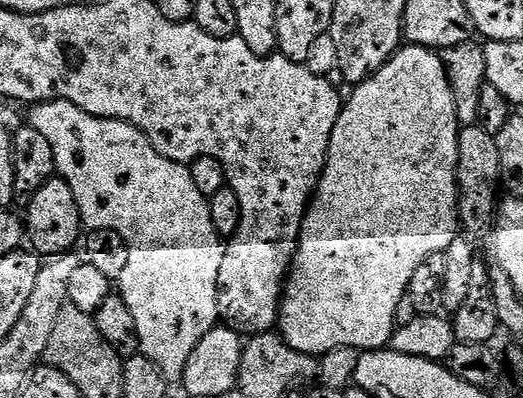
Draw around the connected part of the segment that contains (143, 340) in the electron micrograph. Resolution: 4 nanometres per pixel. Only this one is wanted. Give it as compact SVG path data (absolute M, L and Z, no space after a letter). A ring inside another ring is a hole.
M51 99L48 103L31 106L29 111L29 126L35 127L41 135L48 137L48 141L54 146L54 164L57 174L68 181L68 185L80 205L83 224L90 229L113 227L126 238L128 266L125 267L122 276L116 280L116 287L123 301L128 305L128 309L132 309L132 317L136 317L136 329L140 333L141 354L148 356L152 361L156 361L156 365L160 365L160 369L165 373L167 380L181 380L184 365L188 365L188 357L192 357L192 349L196 349L196 345L200 345L204 333L213 329L220 319L218 314L218 282L220 281L220 265L226 256L226 243L223 236L218 234L212 219L208 196L196 185L187 164L174 163L168 157L161 155L150 144L149 137L141 129L134 127L131 123L125 123L123 119L101 119L69 103L66 99Z

